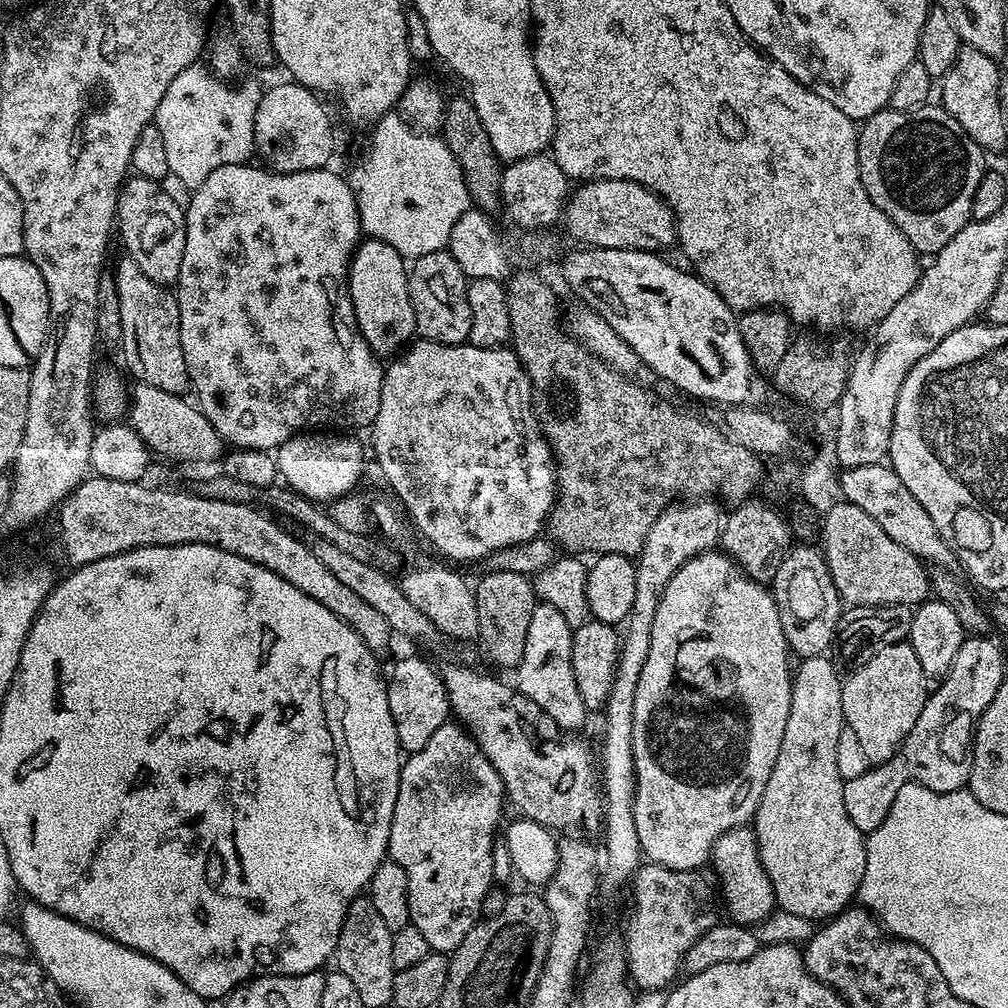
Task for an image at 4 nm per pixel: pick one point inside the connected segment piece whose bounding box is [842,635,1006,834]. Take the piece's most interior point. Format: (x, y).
(937, 754)

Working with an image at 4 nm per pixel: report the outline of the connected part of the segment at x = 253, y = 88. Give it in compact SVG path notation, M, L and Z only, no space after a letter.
M197 62L191 64L174 82L170 82L170 90L162 94L162 102L158 102L156 111L155 125L162 133L166 145L166 162L168 171L174 177L177 176L184 184L189 184L189 189L194 190L214 170L222 166L231 164L244 164L256 152L254 142L254 114L258 110L258 102L262 95L261 85L256 85L254 81L248 80L241 88L227 88L225 81L218 78L217 73L211 67Z

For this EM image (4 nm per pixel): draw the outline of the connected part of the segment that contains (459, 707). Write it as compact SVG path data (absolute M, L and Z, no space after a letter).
M448 664L445 668L442 668L442 675L444 677L444 685L446 686L446 694L448 695L448 706L451 715L455 717L457 721L466 729L469 736L475 740L477 746L482 750L482 754L490 762L490 766L494 766L494 770L498 770L498 778L502 778L504 783L504 791L506 793L507 799L517 808L519 815L521 817L538 822L549 830L557 830L556 828L572 828L568 830L576 830L576 827L581 824L588 832L599 833L602 828L602 821L604 819L604 793L602 791L602 776L598 771L597 761L594 759L594 748L591 748L584 740L579 740L579 735L568 734L563 738L565 740L560 740L557 744L539 744L530 733L524 729L524 720L520 717L520 712L516 709L516 700L518 701L518 692L511 683L503 684L500 680L495 680L492 676L479 676L472 668L463 668L460 664Z

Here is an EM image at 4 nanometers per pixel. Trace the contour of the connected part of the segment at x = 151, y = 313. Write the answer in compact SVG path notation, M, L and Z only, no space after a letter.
M127 258L114 268L121 302L121 338L124 348L124 360L130 371L136 375L135 379L141 384L158 386L158 390L166 390L166 394L184 396L190 388L186 358L182 358L182 342L180 341L180 304L175 295L165 285L155 284L138 266Z

